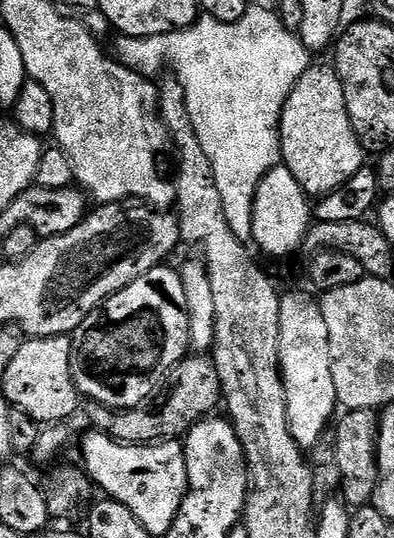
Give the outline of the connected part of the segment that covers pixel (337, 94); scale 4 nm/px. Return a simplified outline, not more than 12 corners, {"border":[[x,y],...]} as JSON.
{"border":[[334,66],[308,67],[279,118],[308,197],[364,167]]}

